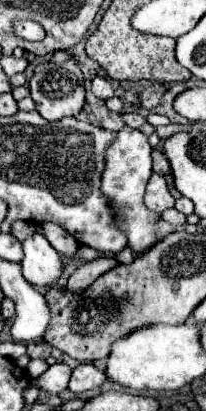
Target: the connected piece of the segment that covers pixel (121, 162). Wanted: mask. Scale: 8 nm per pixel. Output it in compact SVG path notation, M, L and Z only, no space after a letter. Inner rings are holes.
M123 127L117 133L117 139L109 145L107 153L107 165L103 171L103 179L101 179L101 189L103 195L113 203L113 211L115 211L115 219L119 221L119 227L127 233L129 239L129 247L141 255L143 251L147 251L157 239L157 231L155 225L159 221L159 215L149 211L143 205L143 195L145 195L145 185L151 177L151 147L147 137L141 131Z

